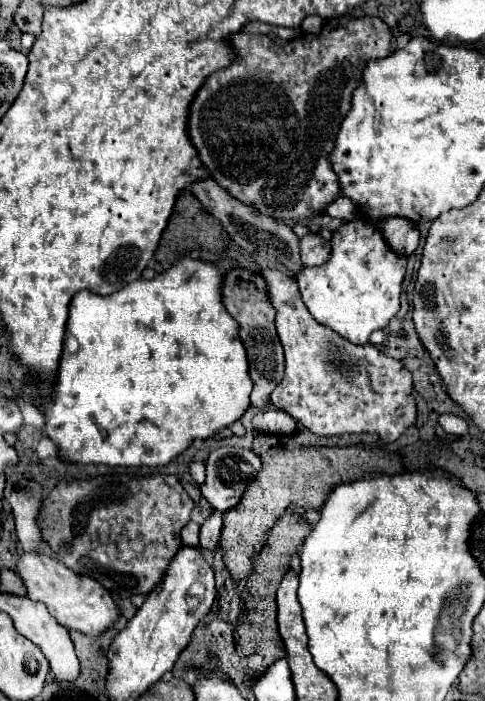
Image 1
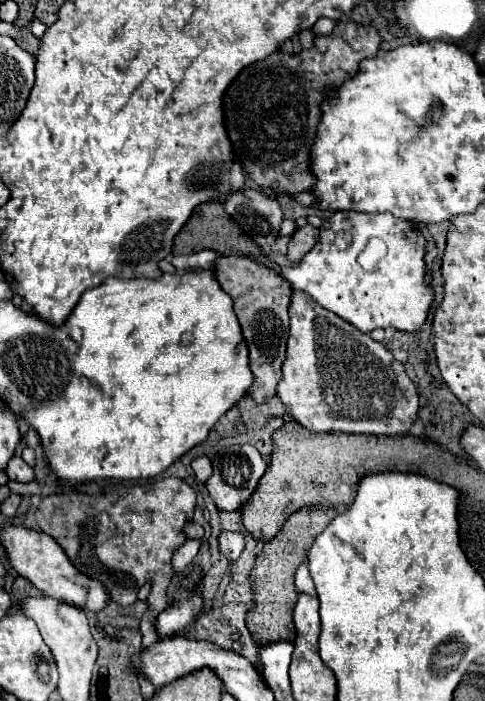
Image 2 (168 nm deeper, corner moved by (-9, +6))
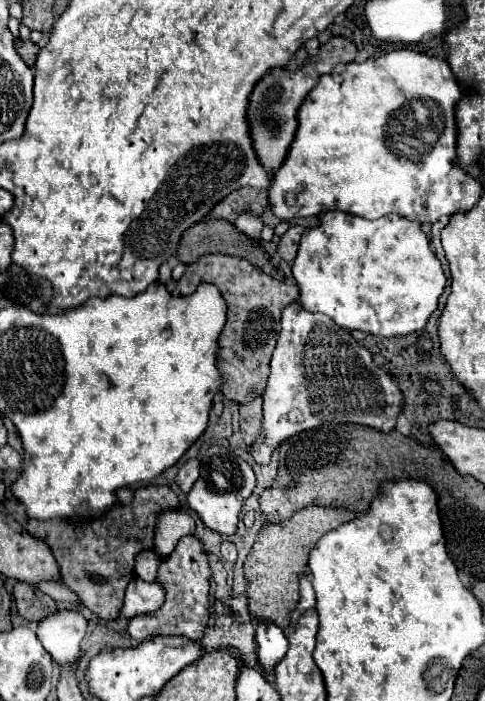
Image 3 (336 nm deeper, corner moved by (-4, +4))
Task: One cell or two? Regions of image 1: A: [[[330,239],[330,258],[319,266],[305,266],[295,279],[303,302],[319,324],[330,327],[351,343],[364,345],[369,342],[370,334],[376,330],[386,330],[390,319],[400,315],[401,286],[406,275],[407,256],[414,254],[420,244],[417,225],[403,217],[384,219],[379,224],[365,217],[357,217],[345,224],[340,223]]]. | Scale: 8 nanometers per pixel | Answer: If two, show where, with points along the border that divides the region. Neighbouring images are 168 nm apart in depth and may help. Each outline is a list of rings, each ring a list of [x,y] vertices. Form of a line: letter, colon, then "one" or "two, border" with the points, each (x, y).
A: two, border (378, 225), (385, 242), (393, 250), (406, 256)

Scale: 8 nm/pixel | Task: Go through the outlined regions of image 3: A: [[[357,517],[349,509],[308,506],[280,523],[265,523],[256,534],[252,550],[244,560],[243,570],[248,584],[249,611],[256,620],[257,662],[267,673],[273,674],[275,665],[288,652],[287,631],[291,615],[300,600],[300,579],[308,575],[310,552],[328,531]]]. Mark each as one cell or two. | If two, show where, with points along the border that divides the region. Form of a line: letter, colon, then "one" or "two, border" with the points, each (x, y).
A: two, border (256, 621), (268, 619), (286, 631)

